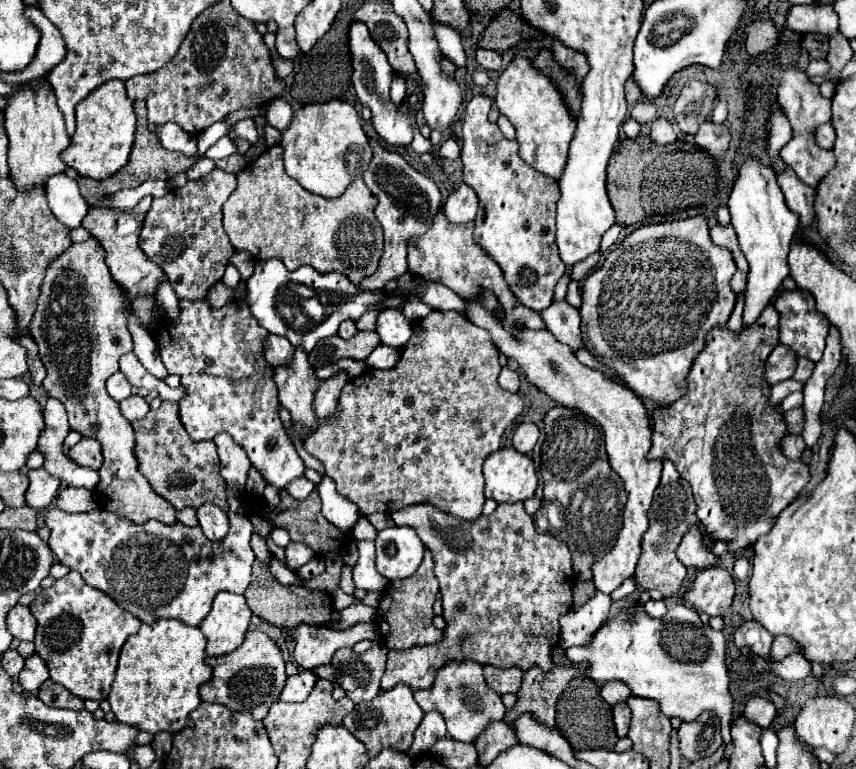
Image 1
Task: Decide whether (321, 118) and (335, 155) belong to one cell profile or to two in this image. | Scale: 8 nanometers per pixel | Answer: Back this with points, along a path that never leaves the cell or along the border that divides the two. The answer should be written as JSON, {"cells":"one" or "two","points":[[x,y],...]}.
{"cells":"one","points":[[332,137]]}

